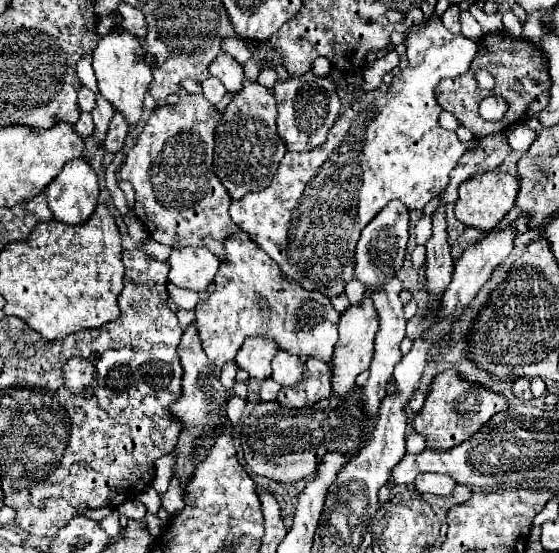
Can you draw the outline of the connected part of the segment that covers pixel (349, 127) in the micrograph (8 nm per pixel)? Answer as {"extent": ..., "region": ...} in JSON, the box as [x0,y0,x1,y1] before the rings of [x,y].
{"extent":[230,18,480,296],"region":[[[430,18],[420,32],[408,34],[406,48],[410,64],[394,76],[390,86],[380,84],[370,94],[364,94],[362,102],[352,102],[348,110],[340,114],[338,122],[334,122],[328,140],[322,146],[312,152],[286,152],[268,188],[250,192],[230,204],[232,222],[250,234],[288,278],[294,278],[306,290],[320,290],[328,296],[340,294],[344,284],[354,280],[354,246],[362,228],[390,200],[396,198],[412,210],[424,208],[446,188],[450,180],[448,174],[454,170],[462,154],[474,144],[460,142],[456,132],[444,130],[438,124],[442,106],[436,100],[436,86],[442,78],[464,74],[470,68],[480,44],[462,34],[450,34],[438,18]]]}

